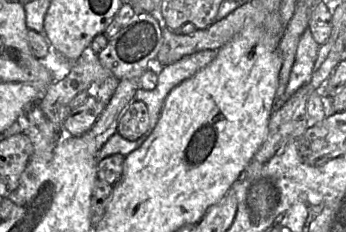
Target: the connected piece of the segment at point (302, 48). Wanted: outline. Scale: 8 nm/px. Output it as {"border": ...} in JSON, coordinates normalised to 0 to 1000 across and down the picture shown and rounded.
{"border":[[[890,116],[873,147],[861,185],[835,349],[815,414],[815,448],[821,448],[867,375],[893,353],[916,254],[922,198]]]}

